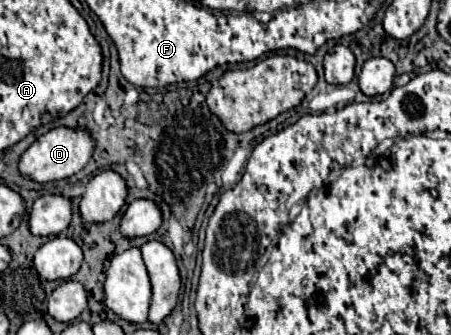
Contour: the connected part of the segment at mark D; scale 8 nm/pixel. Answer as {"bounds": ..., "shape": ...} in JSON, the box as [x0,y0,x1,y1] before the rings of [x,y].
{"bounds":[19,127,93,183],"shape":[[[57,127],[41,135],[33,145],[29,145],[29,149],[19,159],[19,173],[37,183],[53,183],[79,173],[87,165],[91,155],[93,155],[93,139],[89,137],[89,133],[79,129]]]}

